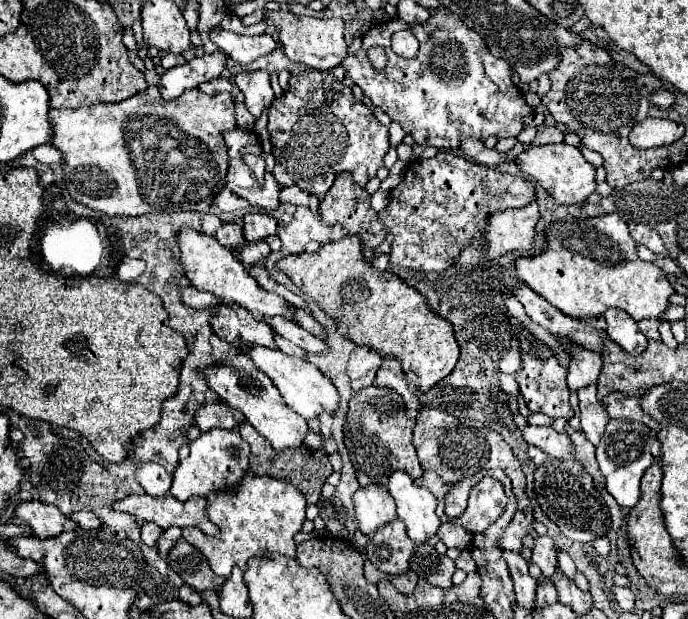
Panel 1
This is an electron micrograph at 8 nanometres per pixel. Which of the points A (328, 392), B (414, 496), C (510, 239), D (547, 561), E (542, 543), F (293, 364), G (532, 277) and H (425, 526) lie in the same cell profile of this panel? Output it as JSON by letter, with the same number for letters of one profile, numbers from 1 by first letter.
{"A":1,"B":2,"C":3,"D":4,"E":4,"F":1,"G":5,"H":2}

